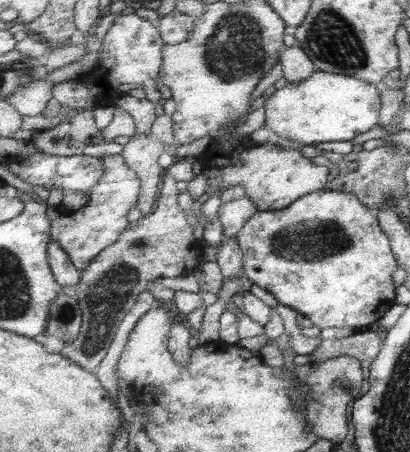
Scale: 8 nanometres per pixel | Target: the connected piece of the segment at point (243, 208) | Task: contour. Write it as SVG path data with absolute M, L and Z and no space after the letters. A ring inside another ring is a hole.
M242 197L219 207L219 222L224 226L225 237L235 237L258 211L255 201Z

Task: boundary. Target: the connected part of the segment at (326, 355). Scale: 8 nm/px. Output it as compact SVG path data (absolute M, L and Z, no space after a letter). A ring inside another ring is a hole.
M363 330L342 339L325 339L309 357L311 362L321 363L333 357L349 355L360 359L363 370L368 374L383 349L383 341L376 331Z

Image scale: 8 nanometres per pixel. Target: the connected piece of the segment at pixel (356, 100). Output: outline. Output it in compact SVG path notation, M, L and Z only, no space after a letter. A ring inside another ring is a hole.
M315 71L311 77L297 83L289 83L280 89L272 90L265 95L266 128L278 136L288 138L296 144L317 144L318 142L347 142L353 140L361 132L369 132L373 126L380 125L382 87L363 78L355 78L349 74L333 74Z

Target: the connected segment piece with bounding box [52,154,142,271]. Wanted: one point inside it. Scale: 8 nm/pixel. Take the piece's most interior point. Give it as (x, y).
(85, 233)

